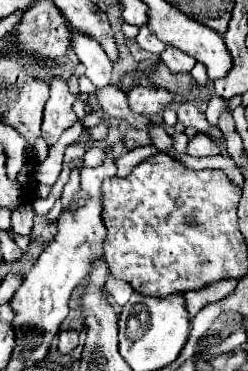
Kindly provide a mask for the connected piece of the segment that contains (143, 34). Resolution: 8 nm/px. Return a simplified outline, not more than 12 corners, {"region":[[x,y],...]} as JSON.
{"region":[[146,25],[139,27],[136,41],[144,51],[156,55],[166,49]]}

